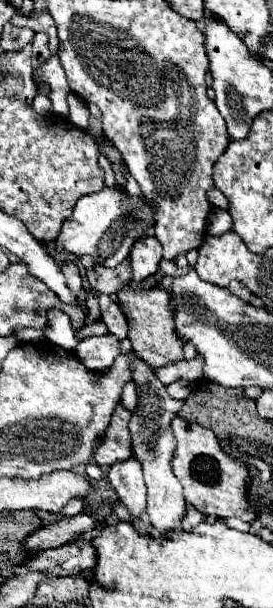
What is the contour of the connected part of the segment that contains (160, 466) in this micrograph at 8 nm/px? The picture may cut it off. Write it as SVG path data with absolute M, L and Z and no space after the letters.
M144 361L134 363L132 379L138 385L136 387L138 405L130 419L130 435L132 435L132 453L142 465L144 481L148 487L146 513L150 515L150 523L158 529L160 535L170 535L172 531L176 531L180 527L180 523L186 515L186 501L182 495L182 485L176 479L176 475L172 473L172 465L170 465L174 445L176 445L172 429L170 429L170 421L180 411L182 401L176 401L166 393L166 387L154 377L154 371Z

